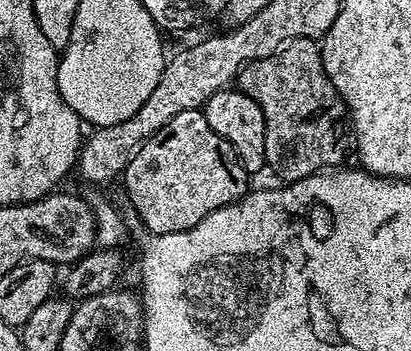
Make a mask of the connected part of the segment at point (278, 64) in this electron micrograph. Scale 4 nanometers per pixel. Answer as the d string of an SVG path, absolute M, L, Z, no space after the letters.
M294 38L283 49L256 62L248 62L239 71L237 86L257 100L265 116L267 166L275 169L284 183L338 167L347 149L352 149L347 105L325 72L323 51L316 39Z

